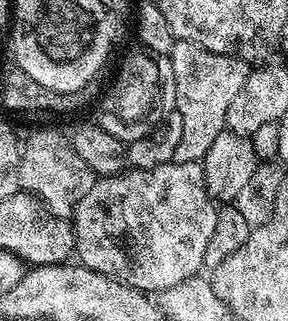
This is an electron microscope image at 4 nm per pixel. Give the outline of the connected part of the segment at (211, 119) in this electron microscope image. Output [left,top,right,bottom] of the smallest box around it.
[167,40,251,164]

